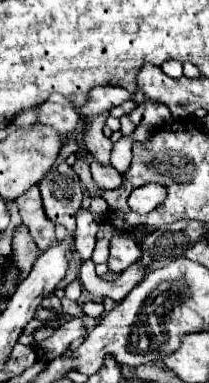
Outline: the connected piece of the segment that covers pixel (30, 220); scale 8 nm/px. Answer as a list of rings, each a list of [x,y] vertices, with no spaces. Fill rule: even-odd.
[[[34,185],[26,195],[18,197],[16,203],[20,207],[22,223],[28,227],[28,231],[30,231],[34,243],[40,247],[40,251],[46,251],[50,245],[54,245],[58,241],[56,233],[54,233],[54,223],[50,223],[50,219],[46,219],[38,187]]]

